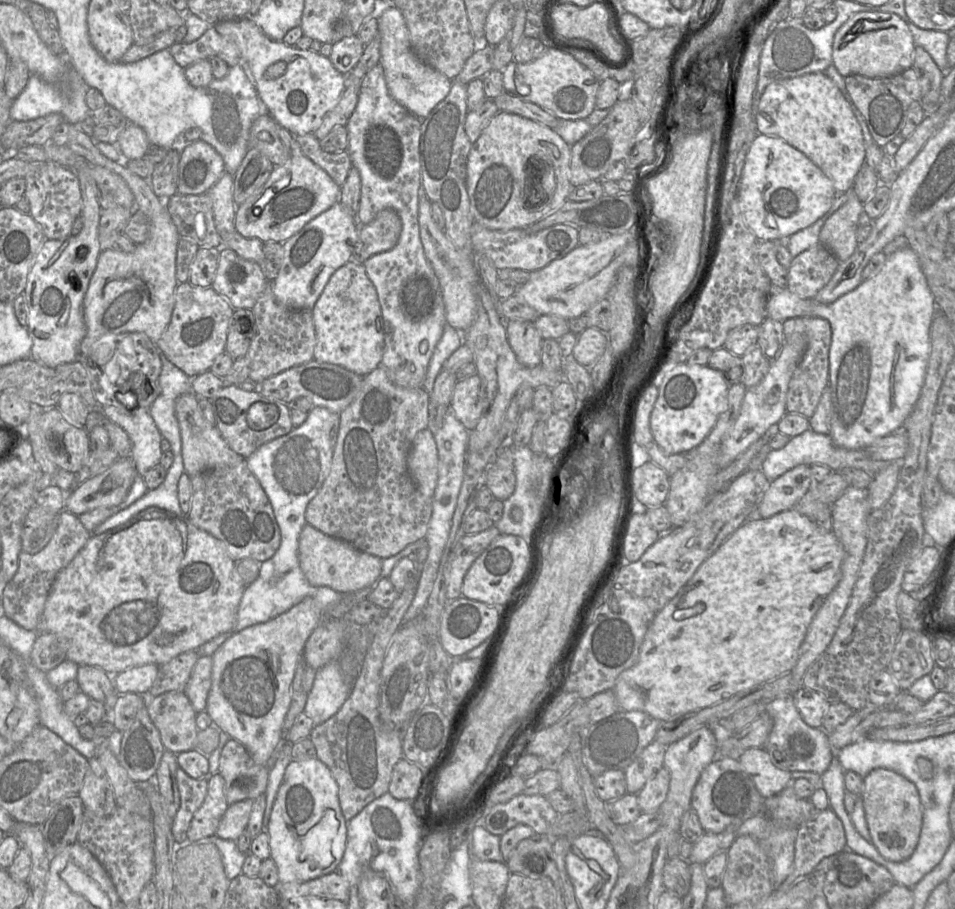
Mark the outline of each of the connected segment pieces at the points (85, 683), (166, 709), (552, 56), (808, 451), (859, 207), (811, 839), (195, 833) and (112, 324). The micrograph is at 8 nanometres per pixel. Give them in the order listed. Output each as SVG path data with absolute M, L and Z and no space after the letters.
M79 665L76 680L82 692L87 694L90 699L102 703L105 702L108 696L116 693L112 675L95 666Z
M183 691L153 696L147 701L147 710L166 750L178 754L194 749L197 712Z
M551 45L531 62L511 61L502 73L505 92L535 103L559 119L586 119L596 109L596 95L601 81L569 52Z
M808 429L804 433L791 438L783 448L771 450L763 461L761 470L766 478L772 482L777 477L802 464L822 464L828 466L832 471L839 471L843 468L856 468L871 475L876 475L886 468L889 463L891 462L872 459L865 449L849 450L838 447L829 435L819 434L812 429Z
M850 188L846 193L847 201L826 220L819 234L820 243L839 261L850 258L857 248L858 220L859 215L864 211L864 204L855 191Z
M830 808L817 812L813 819L799 827L793 870L776 890L788 891L796 880L809 877L823 859L845 849L846 835L841 820Z
M217 773L208 776L206 797L195 812L187 831L187 840L197 842L213 836L229 804L224 794L224 779Z
M70 126L67 146L91 165L104 167L126 182L134 195L135 208L148 217L150 230L148 238L137 244L133 252L104 249L99 254L83 300L87 333L81 341L79 353L90 359L95 342L106 335L139 332L156 343L170 323L175 305L175 290L179 284L176 278L176 252L180 235L165 201L154 194L148 180L131 172L123 160L113 161L107 158L96 147L95 142L80 127Z

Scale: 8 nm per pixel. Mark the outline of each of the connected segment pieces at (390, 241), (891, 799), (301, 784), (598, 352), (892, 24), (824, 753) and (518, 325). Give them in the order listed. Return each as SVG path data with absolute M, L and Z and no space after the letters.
M381 210L368 224L360 225L351 261L363 264L375 254L391 250L398 242L402 222L396 211Z
M877 768L863 779L860 796L865 809L865 818L872 843L886 860L902 862L914 852L920 837L923 812L916 786L897 772Z
M317 757L292 760L282 778L267 828L270 857L278 869L279 884L305 882L336 871L346 850L347 832L348 821L342 814L338 785L330 769Z
M588 327L578 335L573 348L573 358L582 366L590 368L608 347L608 333Z
M858 12L836 32L832 64L843 76L888 77L912 67L915 43L905 21L890 12Z
M782 696L766 702L764 711L774 722L764 745L772 763L777 768L789 772L809 771L822 775L835 757L835 751L829 743L828 733L822 728L812 728L805 723L794 705L792 696Z
M507 321L505 324L509 345L518 361L527 367L540 365L543 339L534 323L530 321Z

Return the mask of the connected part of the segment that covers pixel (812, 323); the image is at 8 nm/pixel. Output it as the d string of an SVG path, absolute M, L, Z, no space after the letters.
M819 317L791 318L783 322L783 325L785 337L797 332L805 335L807 339L807 349L789 382L786 411L809 419L815 413L824 390L829 386L829 351L832 329L826 319Z

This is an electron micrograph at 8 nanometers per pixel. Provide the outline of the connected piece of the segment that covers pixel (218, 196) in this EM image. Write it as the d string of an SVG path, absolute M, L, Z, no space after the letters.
M225 171L220 179L206 192L212 200L214 222L221 237L222 246L231 234L236 232L233 177L232 174Z

